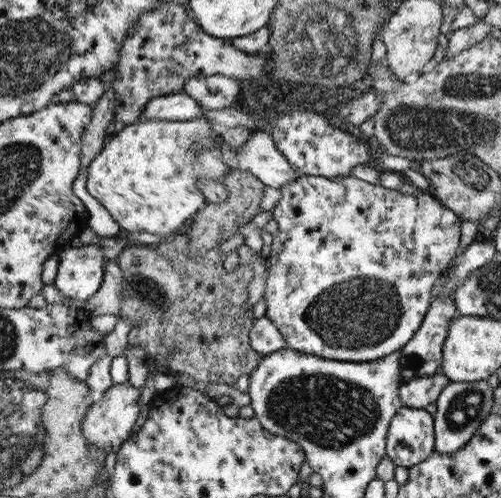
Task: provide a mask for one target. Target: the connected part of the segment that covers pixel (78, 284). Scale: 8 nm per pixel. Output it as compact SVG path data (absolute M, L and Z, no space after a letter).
M87 244L63 249L59 257L56 287L67 297L86 304L105 283L107 249L100 244Z

